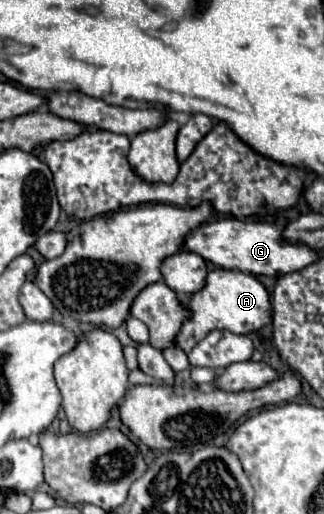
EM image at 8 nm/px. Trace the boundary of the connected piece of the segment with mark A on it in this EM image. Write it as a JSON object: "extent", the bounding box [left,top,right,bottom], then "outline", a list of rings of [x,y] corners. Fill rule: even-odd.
{"extent":[175,269,271,353],"outline":[[[213,269],[207,275],[207,285],[199,293],[195,293],[185,305],[191,311],[191,319],[185,321],[181,333],[177,335],[177,341],[175,341],[185,353],[189,353],[201,339],[205,339],[205,335],[209,331],[215,331],[215,329],[227,329],[231,333],[247,335],[247,333],[261,331],[263,327],[271,325],[269,291],[251,273]]]}

